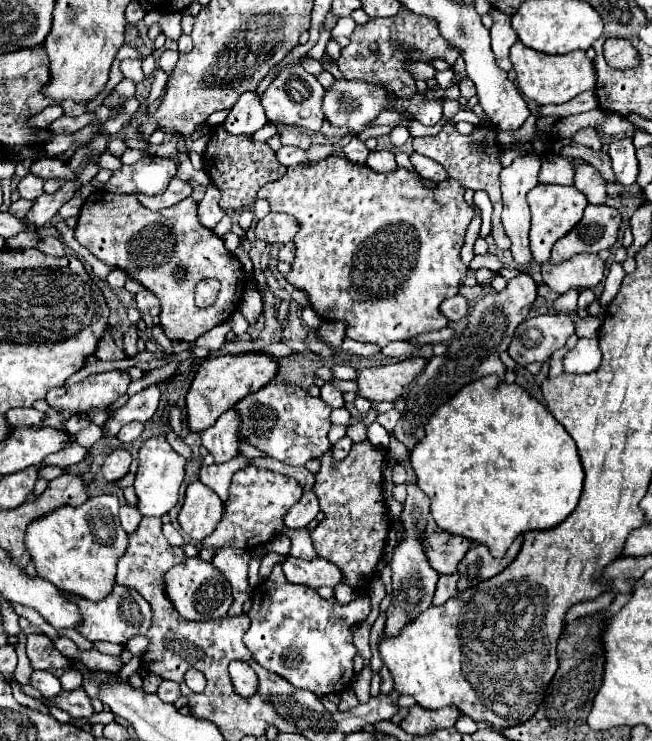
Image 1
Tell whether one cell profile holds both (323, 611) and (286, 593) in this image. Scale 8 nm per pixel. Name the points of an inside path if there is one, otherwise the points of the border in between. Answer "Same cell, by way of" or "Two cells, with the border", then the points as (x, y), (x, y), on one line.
Same cell, by way of (304, 609)

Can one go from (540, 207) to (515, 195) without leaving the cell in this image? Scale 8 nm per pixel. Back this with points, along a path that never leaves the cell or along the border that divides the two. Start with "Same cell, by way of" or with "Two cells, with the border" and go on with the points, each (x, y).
Two cells, with the border (532, 258), (528, 236), (530, 231), (531, 212), (526, 196), (528, 196), (529, 191), (532, 191), (539, 183)

